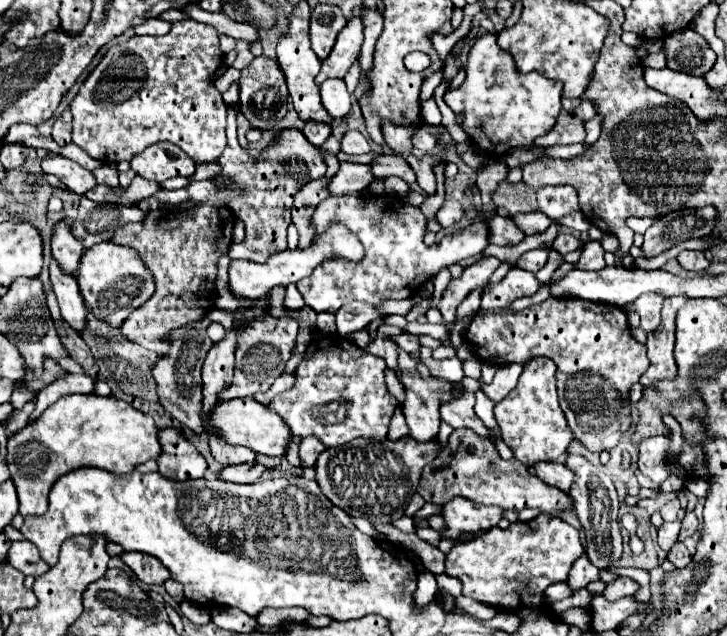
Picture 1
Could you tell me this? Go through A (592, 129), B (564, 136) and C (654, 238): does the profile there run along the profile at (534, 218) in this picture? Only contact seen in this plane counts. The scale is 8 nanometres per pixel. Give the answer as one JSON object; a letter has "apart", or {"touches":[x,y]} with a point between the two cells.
{"A":"apart","B":"apart","C":"apart"}

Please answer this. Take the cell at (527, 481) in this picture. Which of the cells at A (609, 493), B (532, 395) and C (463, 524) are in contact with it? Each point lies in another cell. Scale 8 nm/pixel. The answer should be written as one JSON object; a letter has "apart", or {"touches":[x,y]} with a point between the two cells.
{"A":{"touches":[574,500]},"B":{"touches":[521,461]},"C":{"touches":[474,501]}}

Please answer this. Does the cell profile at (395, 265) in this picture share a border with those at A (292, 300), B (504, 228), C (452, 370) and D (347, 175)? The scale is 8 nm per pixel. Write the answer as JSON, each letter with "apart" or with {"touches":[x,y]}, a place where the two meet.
{"A":{"touches":[300,293]},"B":{"touches":[487,232]},"C":"apart","D":{"touches":[344,195]}}

